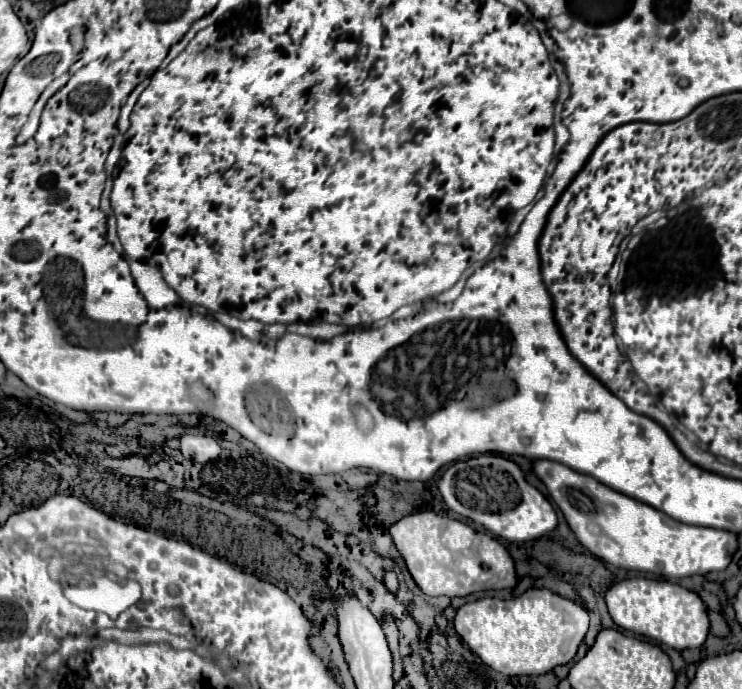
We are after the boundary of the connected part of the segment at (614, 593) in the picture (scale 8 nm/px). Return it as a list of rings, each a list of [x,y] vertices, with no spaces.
[[[646,577],[620,581],[606,591],[606,605],[610,617],[618,627],[678,651],[702,647],[710,633],[708,609],[700,595],[670,581]]]

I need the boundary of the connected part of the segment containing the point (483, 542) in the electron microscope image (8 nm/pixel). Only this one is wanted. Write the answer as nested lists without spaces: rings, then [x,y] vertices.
[[[420,511],[390,525],[390,535],[412,579],[430,597],[466,597],[476,591],[516,585],[510,553],[490,535],[474,531],[458,519],[448,519],[434,511]]]

